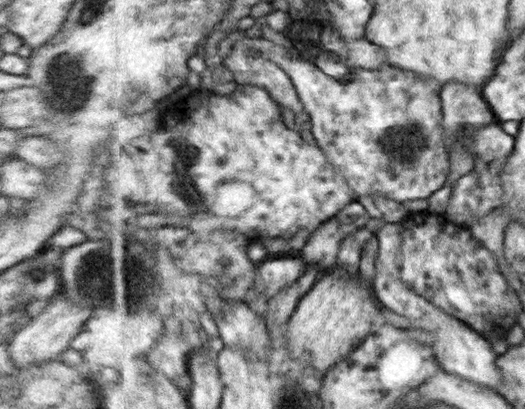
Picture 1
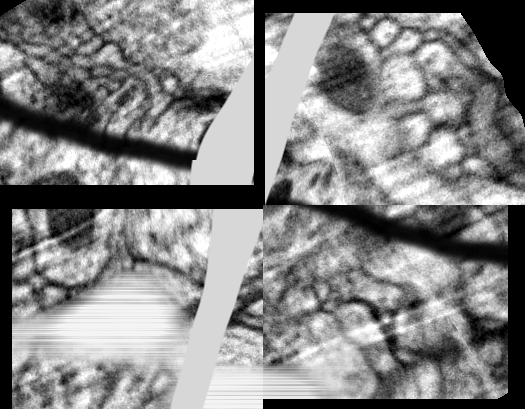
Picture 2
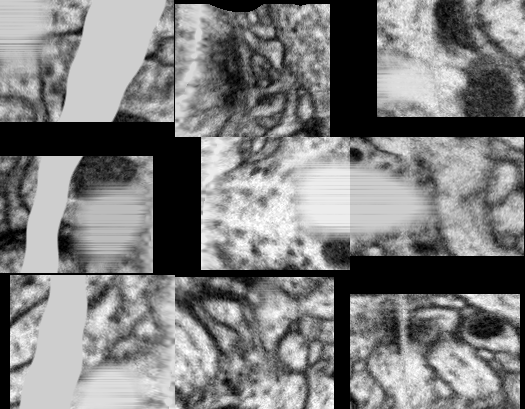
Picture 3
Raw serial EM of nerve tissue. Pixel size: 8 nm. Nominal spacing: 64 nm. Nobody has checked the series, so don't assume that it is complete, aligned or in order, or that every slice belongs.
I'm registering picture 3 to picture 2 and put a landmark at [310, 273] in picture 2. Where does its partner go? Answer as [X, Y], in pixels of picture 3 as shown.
[313, 334]

